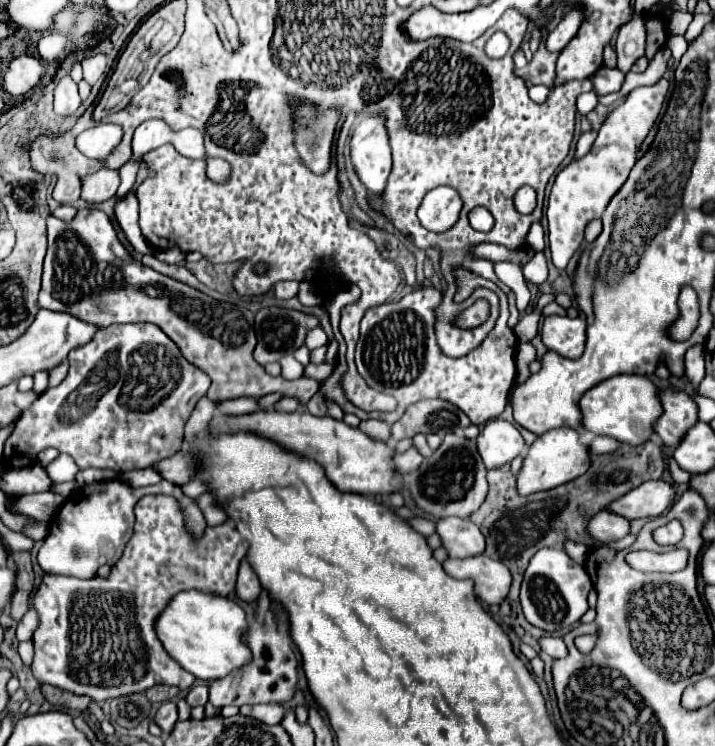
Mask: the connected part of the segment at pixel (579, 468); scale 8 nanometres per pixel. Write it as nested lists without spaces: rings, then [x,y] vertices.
[[[558,428],[542,434],[536,438],[536,442],[530,446],[528,454],[524,456],[522,468],[518,472],[516,488],[520,496],[530,496],[534,492],[544,492],[548,488],[556,488],[560,484],[566,484],[578,476],[582,476],[590,466],[588,460],[588,446],[580,440],[580,432],[572,428]]]

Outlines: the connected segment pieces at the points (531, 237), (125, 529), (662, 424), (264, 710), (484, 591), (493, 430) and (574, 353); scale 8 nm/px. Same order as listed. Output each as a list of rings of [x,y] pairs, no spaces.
[[[540,222],[532,224],[532,228],[530,228],[528,236],[526,236],[526,244],[528,244],[530,248],[534,248],[534,250],[542,250],[542,248],[544,248],[544,232],[542,232]]]
[[[108,480],[90,486],[78,488],[60,508],[58,516],[48,526],[48,536],[38,552],[38,564],[48,574],[66,574],[76,578],[94,578],[102,564],[114,566],[122,556],[126,542],[132,536],[134,528],[134,506],[146,494],[168,494],[180,502],[180,508],[186,516],[186,528],[190,534],[202,534],[206,528],[204,516],[200,508],[194,504],[192,498],[184,496],[176,484],[166,480],[144,486],[144,488],[130,488],[122,480]]]
[[[676,388],[660,390],[660,400],[664,414],[654,424],[654,432],[664,446],[678,446],[682,436],[686,436],[686,430],[698,422],[698,406],[688,394]]]
[[[258,704],[258,706],[242,706],[240,708],[240,714],[244,716],[252,716],[264,724],[280,724],[286,710],[280,706],[280,704]]]
[[[484,554],[464,560],[448,558],[442,566],[452,578],[472,578],[476,594],[486,604],[500,604],[510,592],[510,570],[502,562],[490,560]]]
[[[498,418],[484,424],[476,442],[478,442],[478,452],[488,470],[512,462],[516,456],[524,452],[526,446],[516,426]]]
[[[548,316],[542,322],[542,342],[548,350],[564,358],[580,358],[586,344],[586,320]]]

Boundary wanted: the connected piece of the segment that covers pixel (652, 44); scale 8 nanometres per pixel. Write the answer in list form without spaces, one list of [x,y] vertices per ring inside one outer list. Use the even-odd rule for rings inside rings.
[[[648,18],[648,50],[646,56],[652,56],[666,44],[666,24],[660,18]]]

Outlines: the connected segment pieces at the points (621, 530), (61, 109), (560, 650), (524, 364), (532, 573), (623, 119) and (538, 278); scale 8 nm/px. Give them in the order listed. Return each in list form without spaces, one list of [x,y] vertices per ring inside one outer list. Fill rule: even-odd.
[[[602,510],[590,520],[588,530],[600,542],[614,542],[630,534],[630,520],[622,520],[622,516]]]
[[[66,74],[64,78],[60,78],[60,82],[54,88],[54,112],[68,116],[80,104],[82,104],[82,98],[78,94],[78,84],[70,78],[70,74]]]
[[[546,636],[540,638],[540,648],[550,654],[552,658],[564,658],[566,656],[566,644],[560,636]]]
[[[530,342],[526,344],[518,344],[516,348],[516,366],[518,366],[518,378],[528,378],[528,364],[536,358],[536,350]]]
[[[542,548],[542,552],[536,552],[532,556],[526,568],[520,602],[524,616],[532,626],[544,632],[554,632],[554,630],[570,628],[580,620],[580,616],[588,610],[586,596],[590,590],[592,590],[592,580],[586,574],[584,566],[574,562],[564,550]]]
[[[662,78],[654,86],[642,86],[632,90],[622,104],[618,104],[604,120],[596,144],[590,152],[578,160],[572,160],[558,176],[548,200],[548,242],[552,250],[552,262],[556,268],[566,268],[574,252],[584,242],[584,228],[588,222],[598,220],[614,198],[618,188],[626,182],[630,170],[638,160],[638,152],[670,95],[671,84]]]
[[[542,251],[537,252],[534,258],[524,266],[524,278],[538,286],[548,280],[547,260]]]

